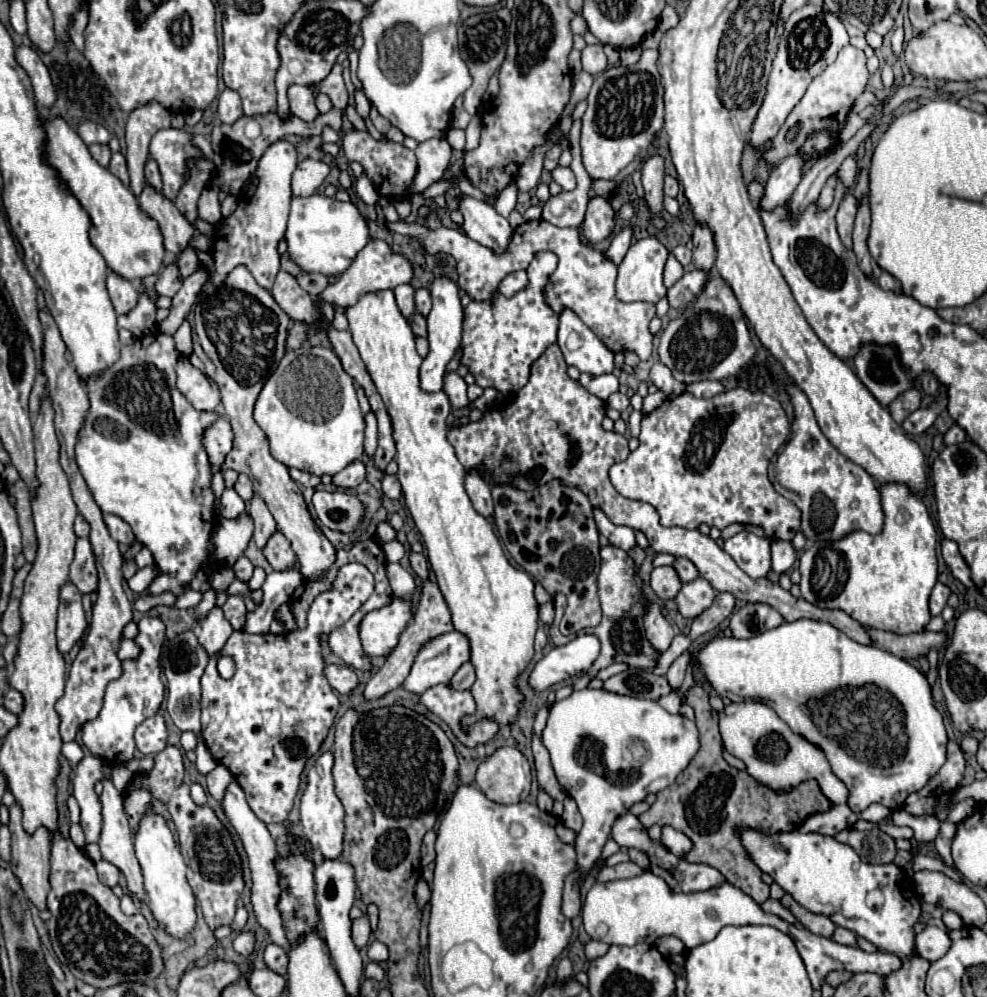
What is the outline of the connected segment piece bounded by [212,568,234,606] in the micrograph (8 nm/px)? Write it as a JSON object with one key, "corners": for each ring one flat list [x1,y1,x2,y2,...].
{"corners":[[226,568,226,570,216,570,214,574,212,574,212,588,216,588,218,590,218,602,216,602,216,606,222,606,224,602,226,602,226,594,224,594,224,590,228,588,228,584,234,580,234,572,230,570,230,568]]}

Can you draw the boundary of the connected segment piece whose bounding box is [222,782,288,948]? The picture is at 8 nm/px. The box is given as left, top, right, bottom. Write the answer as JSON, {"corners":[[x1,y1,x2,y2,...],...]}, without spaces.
{"corners":[[230,782,230,786,226,788,226,794,222,798,222,808,224,808,224,814,226,814,228,822,234,826,236,834,240,836,242,846,244,846,246,856,248,856,248,866,250,866,250,872,252,872,250,902,252,902,252,910,256,914,256,920,268,932,272,944,288,948,286,934,284,934,284,928,282,928,282,918,280,918,280,914,276,910,276,902,278,902,278,874,274,870,274,858,278,856,276,844,274,844,266,824,262,820,258,820,256,814,250,810,250,806,248,806,248,802,244,798,244,792,238,786,238,782]]}

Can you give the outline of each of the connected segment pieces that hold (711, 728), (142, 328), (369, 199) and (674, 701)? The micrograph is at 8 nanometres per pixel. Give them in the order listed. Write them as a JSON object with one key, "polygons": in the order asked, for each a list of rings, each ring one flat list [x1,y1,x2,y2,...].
{"polygons":[[[692,686,686,694,688,706,696,712,696,726,700,730,700,750,688,768,676,778,676,782,658,792,656,802,650,806,648,812,640,814,638,820,644,828,654,824,664,826,670,824,676,830,682,830,692,840,692,850,686,854,686,862,690,864,708,864,722,872,726,882,740,888,748,896,752,896,758,904,768,900,768,884,762,882,762,872,746,858,742,850,738,828,750,826,766,832,788,832,796,830,802,822,816,812,826,812,830,808,828,798,818,792,818,806,816,806,816,782,808,780,796,786,790,792,774,792,764,788,762,784,754,782,746,772,732,768,722,758,722,738,718,732,718,714,708,704,708,694,702,686]],[[144,292,134,310,130,310,126,316,118,316,118,326,130,330,138,338,156,334,156,300,148,292]],[[362,172,362,176,356,180,356,194,366,202,366,204,376,204,378,200,378,192,374,188,374,182,366,176,366,172]],[[671,692,667,696,661,697,658,700,658,703,662,708,664,708,667,712,671,714,678,714,681,704,682,704,682,699,679,697,679,695,674,692]]]}

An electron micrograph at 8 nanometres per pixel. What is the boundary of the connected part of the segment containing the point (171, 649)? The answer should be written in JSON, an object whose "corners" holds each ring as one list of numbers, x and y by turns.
{"corners":[[186,630,186,632,176,634,174,638,166,640,162,656,160,656,160,666,168,680,168,714,174,720,174,724,178,726,178,730,182,730,182,732,190,730,196,734,196,738,198,738,196,770,200,776,208,776,218,766,218,762,212,758,212,754,202,738,202,728,200,728,200,678,204,674,208,660,210,660,208,652,202,648,202,644,198,642,198,638,194,636,192,630]]}

